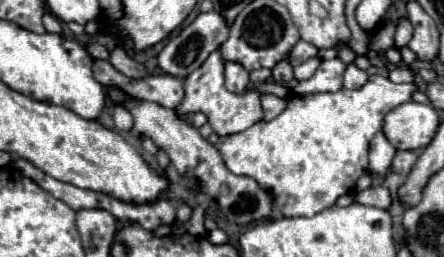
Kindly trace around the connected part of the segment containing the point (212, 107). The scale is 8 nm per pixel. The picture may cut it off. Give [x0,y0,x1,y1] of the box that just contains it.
[175,51,285,137]

